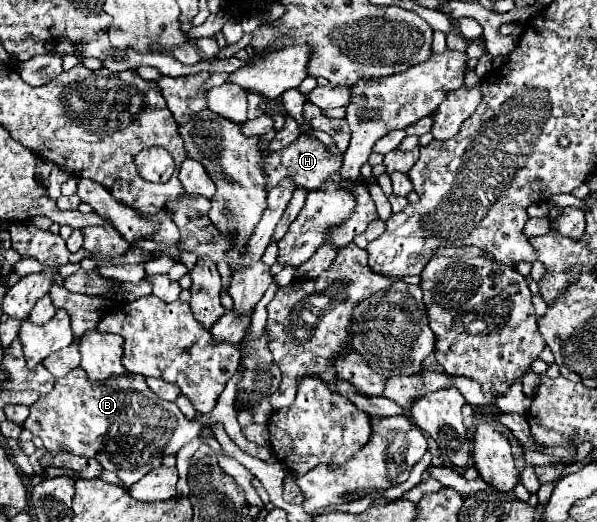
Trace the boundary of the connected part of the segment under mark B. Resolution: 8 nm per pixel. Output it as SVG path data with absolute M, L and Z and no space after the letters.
M241 362L239 371L227 381L217 405L209 413L201 413L193 421L189 421L175 403L159 399L145 383L143 375L119 375L111 379L103 379L103 383L95 383L87 377L81 367L69 371L67 375L59 377L55 389L37 399L31 405L31 415L23 423L33 435L43 439L43 445L55 453L71 453L95 459L101 463L103 469L115 471L125 487L137 483L143 475L153 471L161 465L163 457L177 453L185 443L191 443L199 437L201 429L211 423L223 423L227 435L253 457L263 461L275 461L273 451L269 447L259 447L245 439L241 427L237 423L235 411L235 395L237 383L241 381L245 367Z

